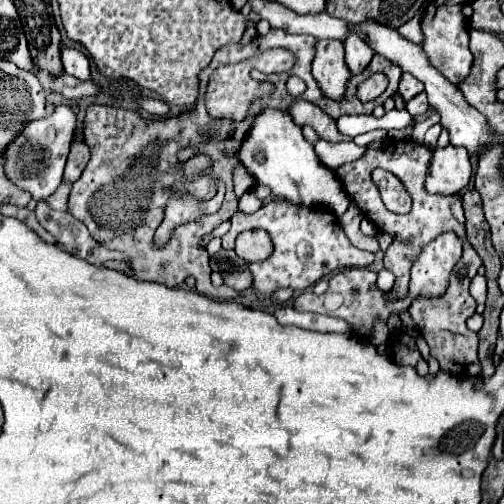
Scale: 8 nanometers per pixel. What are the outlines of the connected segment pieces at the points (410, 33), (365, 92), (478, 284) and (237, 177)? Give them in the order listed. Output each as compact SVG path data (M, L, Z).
M414 17L414 19L410 19L408 23L404 23L404 25L398 29L398 33L400 33L402 37L406 37L408 41L412 41L412 43L420 43L420 41L422 41L420 17Z
M372 75L370 79L360 83L358 99L360 101L372 101L372 99L376 99L378 95L382 95L386 91L386 85L388 85L388 79L384 75Z
M476 275L470 283L470 293L476 297L477 304L485 304L487 297L487 280L484 275Z
M240 165L240 167L236 167L236 173L234 173L234 193L236 193L236 199L240 199L242 197L242 193L246 193L246 191L252 191L254 189L254 185L256 185L256 181L254 181L254 177Z

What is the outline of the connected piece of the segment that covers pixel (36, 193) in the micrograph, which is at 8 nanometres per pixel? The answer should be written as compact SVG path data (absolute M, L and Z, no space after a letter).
M54 109L50 117L30 121L4 151L6 177L18 187L32 195L34 201L46 201L62 183L64 165L68 159L70 145L76 135L76 113L72 109Z

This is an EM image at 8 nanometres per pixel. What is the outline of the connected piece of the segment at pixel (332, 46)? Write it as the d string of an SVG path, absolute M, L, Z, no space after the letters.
M318 41L312 75L326 99L340 101L344 97L350 71L344 63L344 45L340 41Z

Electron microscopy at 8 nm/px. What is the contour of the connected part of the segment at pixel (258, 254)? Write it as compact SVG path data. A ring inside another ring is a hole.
M264 229L244 231L236 239L236 253L238 253L238 257L242 257L248 263L268 259L272 255L272 249L274 249L272 239L268 237L268 233Z

